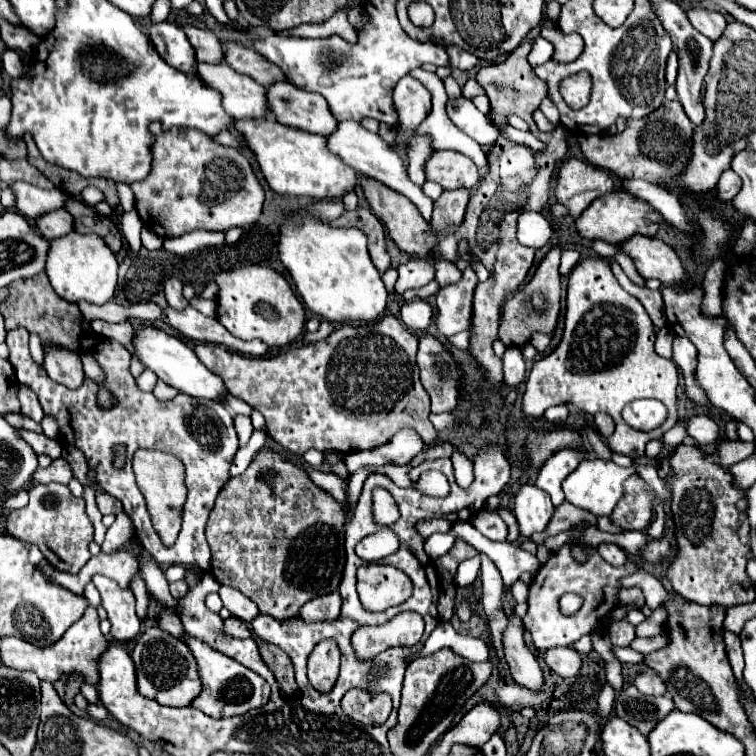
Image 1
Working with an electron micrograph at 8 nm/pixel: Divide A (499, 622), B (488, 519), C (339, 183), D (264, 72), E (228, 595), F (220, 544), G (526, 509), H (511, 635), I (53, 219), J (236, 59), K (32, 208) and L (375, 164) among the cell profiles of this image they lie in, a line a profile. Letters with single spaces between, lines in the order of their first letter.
A
B
C
D J
E
F
G
H
I
K
L

